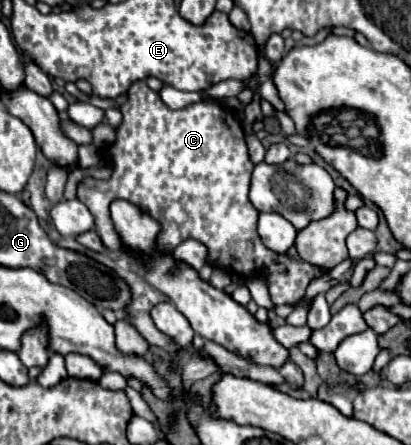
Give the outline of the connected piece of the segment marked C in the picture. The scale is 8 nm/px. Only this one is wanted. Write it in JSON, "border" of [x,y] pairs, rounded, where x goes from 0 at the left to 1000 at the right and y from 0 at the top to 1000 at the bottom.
{"border":[[[331,182],[311,204],[307,231],[292,236],[292,254],[297,254],[297,276],[282,290],[282,317],[258,335],[263,357],[273,366],[273,393],[263,402],[204,398],[190,411],[190,434],[185,434],[185,443],[224,474],[234,524],[243,528],[248,551],[263,564],[297,569],[341,609],[350,609],[355,600],[355,573],[341,564],[316,564],[297,546],[268,492],[268,456],[282,447],[302,447],[389,501],[389,524],[380,533],[380,564],[384,564],[380,573],[414,569],[448,537],[477,537],[506,555],[506,582],[501,582],[506,596],[550,604],[550,613],[584,613],[589,622],[637,613],[667,685],[725,681],[745,663],[749,640],[793,613],[783,600],[759,600],[759,591],[740,591],[740,582],[710,582],[696,569],[672,573],[667,564],[652,564],[633,542],[623,519],[628,474],[623,465],[613,465],[603,447],[608,393],[618,366],[608,362],[594,317],[594,290],[574,249],[540,240],[535,227],[526,222],[491,222],[438,249],[418,249],[399,236],[389,213],[370,204],[350,182]]]}

